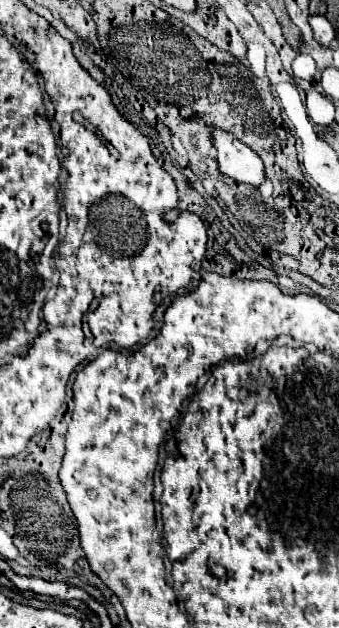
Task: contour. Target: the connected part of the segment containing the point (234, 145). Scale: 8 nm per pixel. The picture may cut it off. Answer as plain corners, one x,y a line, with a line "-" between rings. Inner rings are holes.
215,131
213,143
219,153
217,161
219,161
221,173
225,173
227,177
239,183
247,183
253,187
259,187
261,183
267,181
265,167
259,155
239,139
235,139
231,133

